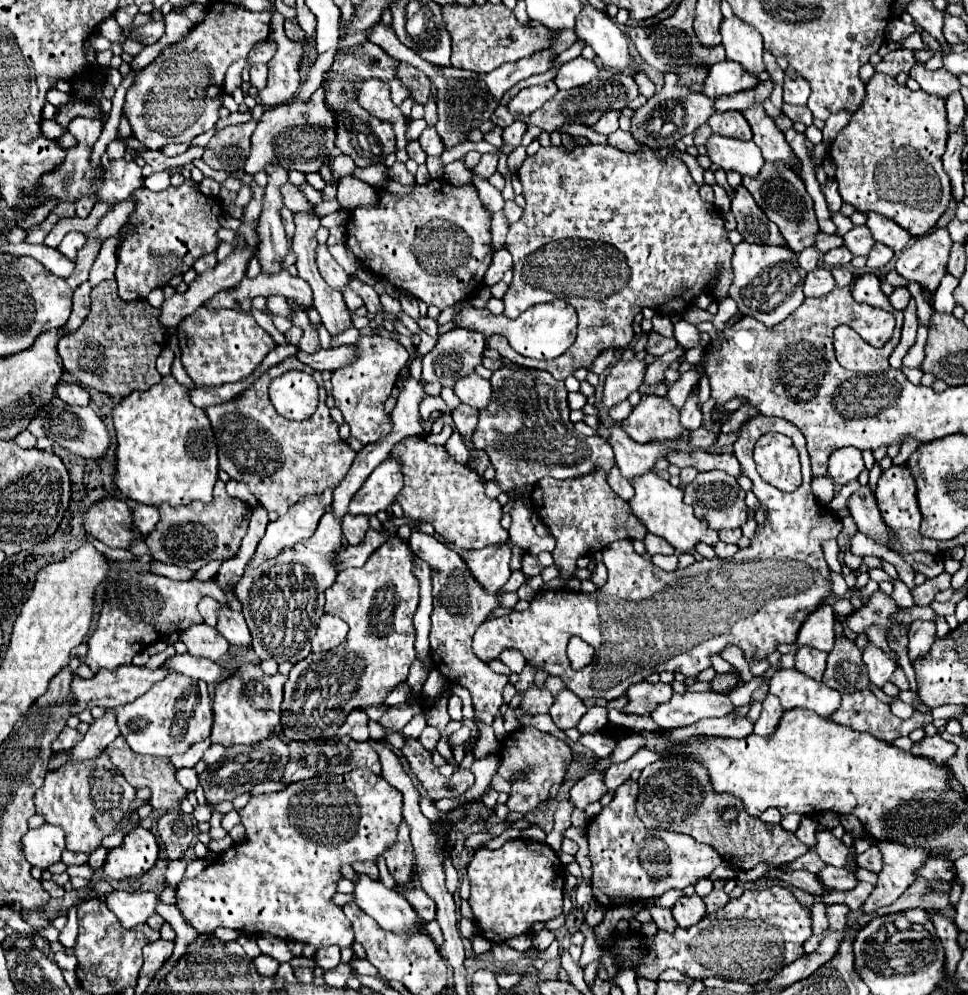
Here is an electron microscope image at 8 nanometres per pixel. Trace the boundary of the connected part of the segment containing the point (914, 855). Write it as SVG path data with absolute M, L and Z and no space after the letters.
M891 840L881 844L881 852L883 852L883 872L879 872L879 882L877 882L875 890L871 892L871 896L865 900L865 904L861 908L861 916L873 916L879 910L891 906L913 884L915 872L921 870L929 858L933 858L931 852L923 852L923 848L907 848L905 844L891 842Z

